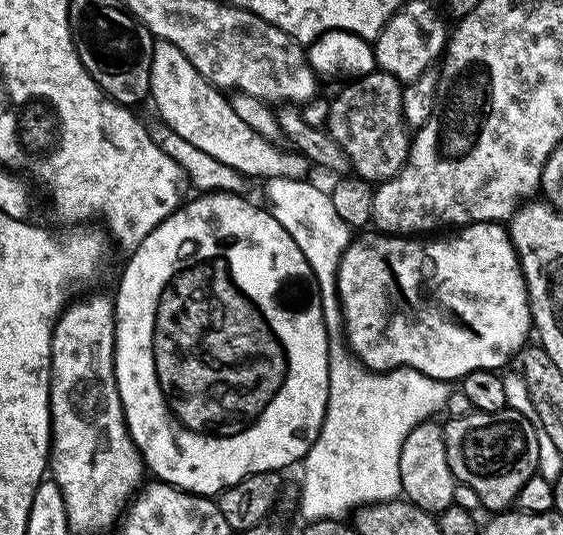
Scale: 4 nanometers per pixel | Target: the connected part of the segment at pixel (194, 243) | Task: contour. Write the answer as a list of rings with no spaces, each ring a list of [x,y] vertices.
[[[205,191],[197,198],[186,200],[180,209],[176,209],[174,213],[167,219],[163,219],[163,223],[159,223],[159,227],[155,227],[155,231],[151,231],[151,235],[147,235],[147,239],[143,239],[143,243],[139,243],[139,247],[132,250],[128,254],[129,262],[125,265],[125,270],[121,273],[121,282],[117,285],[117,293],[115,292],[115,351],[113,352],[113,362],[115,363],[115,379],[119,387],[119,399],[123,403],[123,411],[125,412],[125,422],[127,423],[127,431],[131,435],[131,439],[135,443],[135,447],[141,453],[141,459],[145,463],[146,470],[156,480],[165,481],[168,485],[174,485],[177,489],[186,489],[189,493],[200,493],[202,495],[219,495],[227,487],[231,487],[235,483],[239,483],[247,475],[258,473],[259,471],[285,471],[288,465],[300,462],[309,453],[309,448],[315,443],[315,439],[321,430],[321,424],[325,418],[325,408],[327,407],[327,399],[329,398],[329,336],[325,330],[325,316],[321,310],[321,295],[317,292],[317,280],[311,271],[311,267],[307,263],[307,259],[303,255],[303,251],[299,251],[299,247],[295,243],[295,239],[291,239],[291,235],[287,235],[287,231],[283,227],[283,223],[279,223],[279,219],[275,219],[268,208],[252,205],[251,202],[245,201],[244,196],[236,193],[223,193],[220,191]]]

